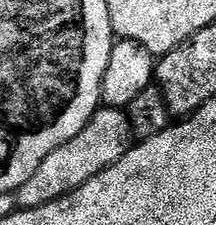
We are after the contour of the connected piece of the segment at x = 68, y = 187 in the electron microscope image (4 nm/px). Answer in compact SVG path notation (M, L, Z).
M107 107L97 109L90 123L86 123L86 127L82 127L82 131L74 135L74 139L50 151L50 155L42 159L38 171L34 171L34 175L30 175L30 179L26 179L26 183L22 183L22 187L16 190L17 206L21 209L37 209L46 203L69 197L74 191L78 191L78 187L94 179L94 175L118 163L118 159L122 159L122 155L126 155L133 144L132 128L125 110Z

